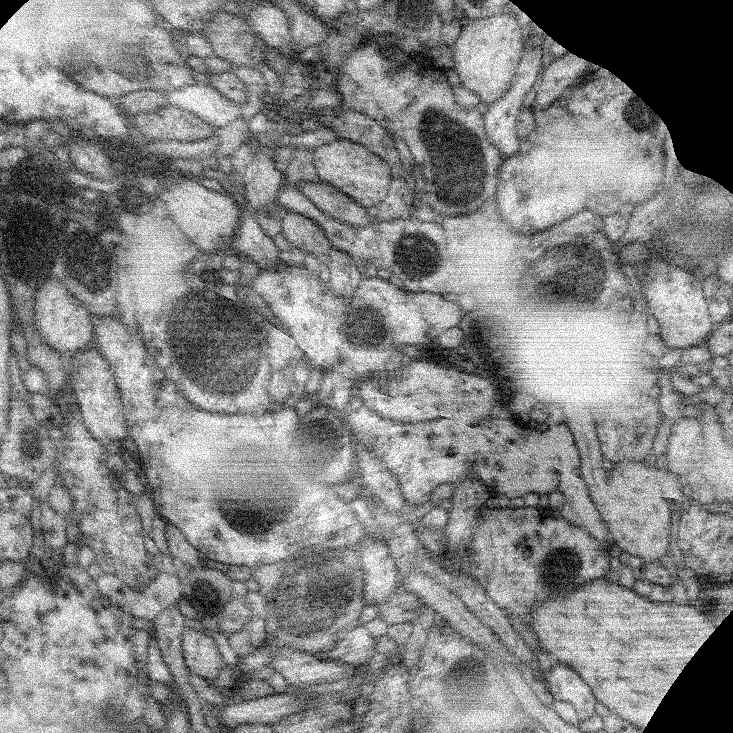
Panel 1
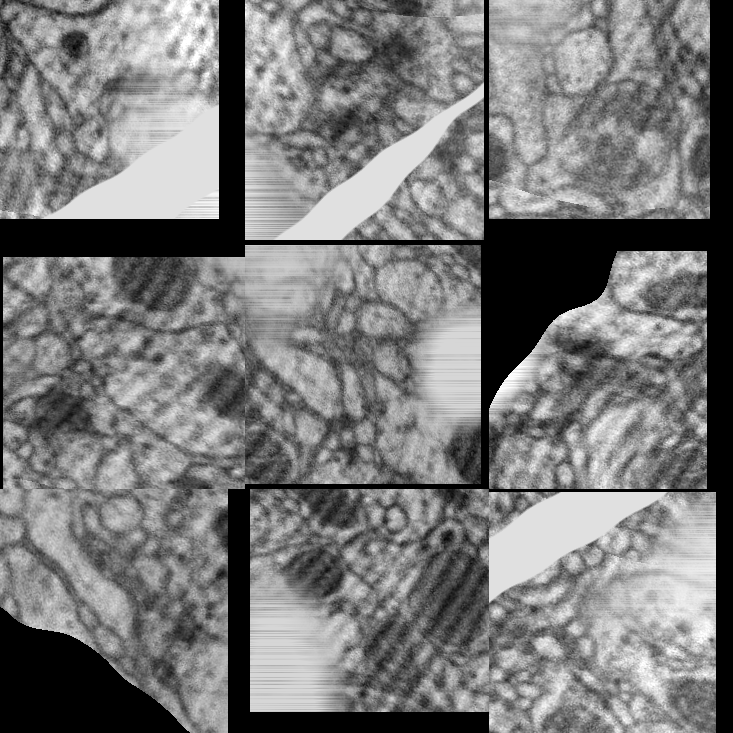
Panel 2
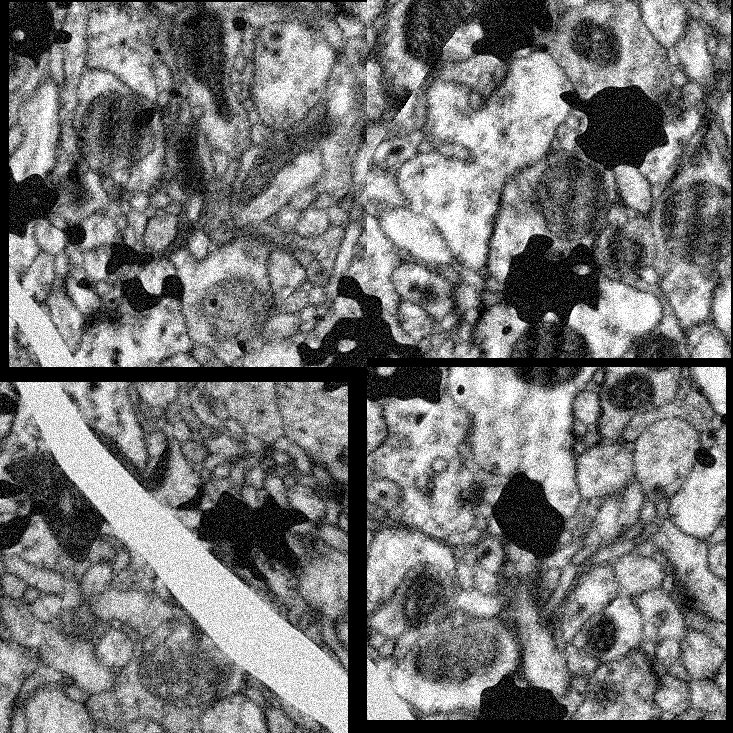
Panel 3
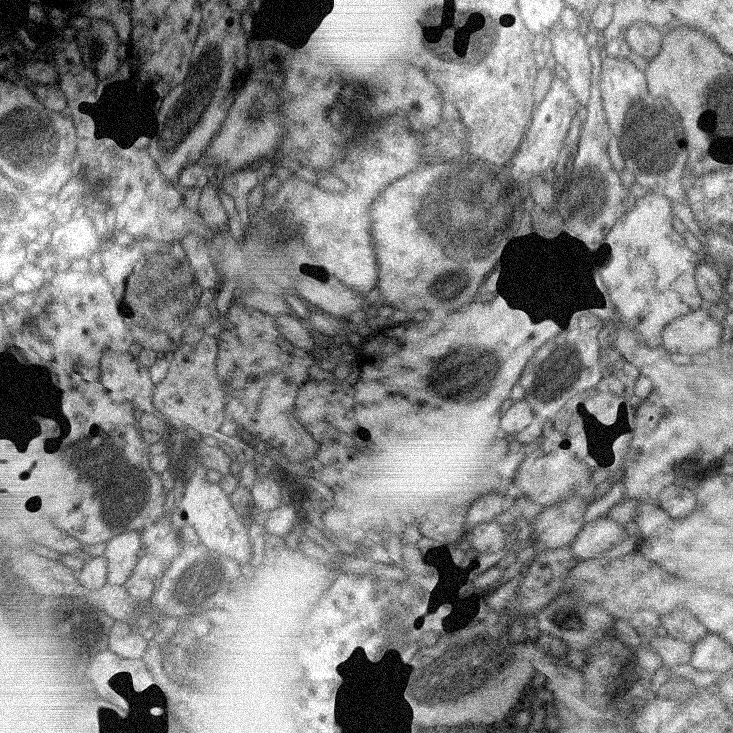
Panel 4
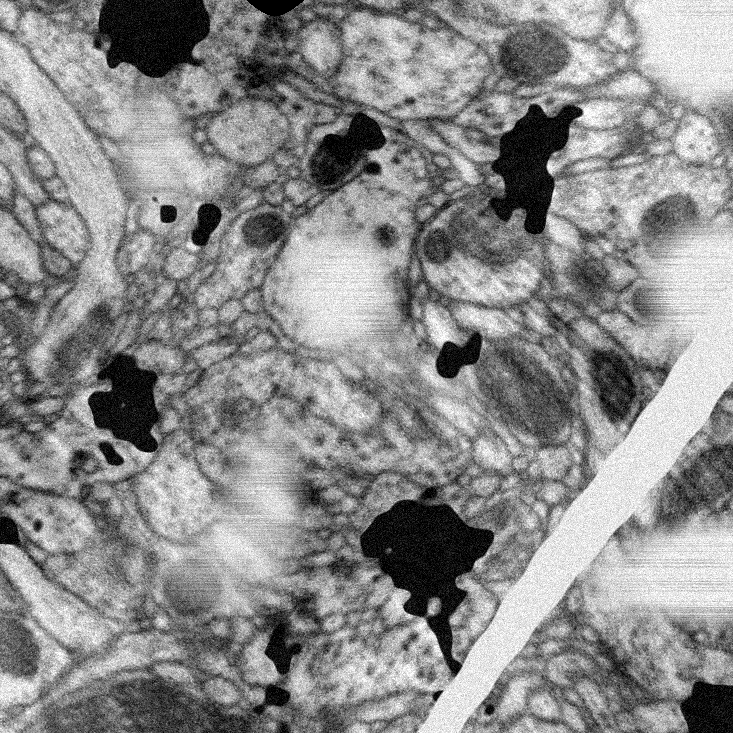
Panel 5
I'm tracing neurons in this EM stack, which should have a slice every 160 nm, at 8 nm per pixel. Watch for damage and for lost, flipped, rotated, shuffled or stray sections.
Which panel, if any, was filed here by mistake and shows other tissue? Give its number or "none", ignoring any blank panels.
none

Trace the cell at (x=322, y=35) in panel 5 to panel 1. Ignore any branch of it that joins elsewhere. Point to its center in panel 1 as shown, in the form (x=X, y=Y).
(x=500, y=119)

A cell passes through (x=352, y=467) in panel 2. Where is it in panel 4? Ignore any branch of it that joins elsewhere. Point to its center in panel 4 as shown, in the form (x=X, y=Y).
(x=323, y=412)

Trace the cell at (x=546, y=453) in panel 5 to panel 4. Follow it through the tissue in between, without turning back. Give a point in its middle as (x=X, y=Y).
(x=209, y=206)

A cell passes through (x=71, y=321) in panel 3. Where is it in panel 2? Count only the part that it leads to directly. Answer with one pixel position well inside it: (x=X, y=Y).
(x=385, y=213)

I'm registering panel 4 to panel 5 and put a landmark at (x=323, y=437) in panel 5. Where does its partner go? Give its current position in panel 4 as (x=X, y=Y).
(x=281, y=420)

